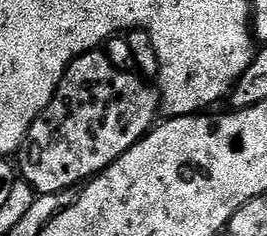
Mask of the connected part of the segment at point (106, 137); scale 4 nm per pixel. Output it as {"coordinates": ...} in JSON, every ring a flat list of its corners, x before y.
{"coordinates":[[95,51,80,55,64,71,56,91,52,95,52,103,40,111,40,115,26,132,21,149,16,154,16,165,20,177,27,181,34,193,50,194,77,190,79,186,97,177,111,165,124,151,128,151,142,137,146,136,156,124,160,113,160,93,154,89,149,80,143,79,130,69,117,69,106,57,105,52]]}

